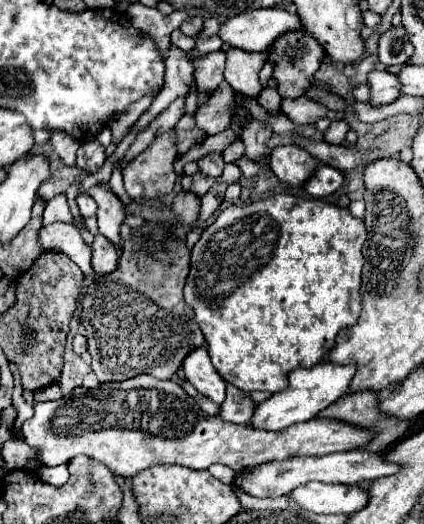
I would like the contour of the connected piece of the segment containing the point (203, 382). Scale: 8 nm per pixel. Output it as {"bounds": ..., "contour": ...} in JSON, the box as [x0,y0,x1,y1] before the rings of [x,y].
{"bounds":[183,346,227,404],"contour":[[[201,346],[197,350],[191,350],[185,360],[183,360],[183,370],[185,370],[185,378],[209,400],[213,400],[215,404],[221,404],[225,398],[225,388],[227,384],[223,382],[223,378],[217,374],[217,370],[211,364],[209,352]]]}

